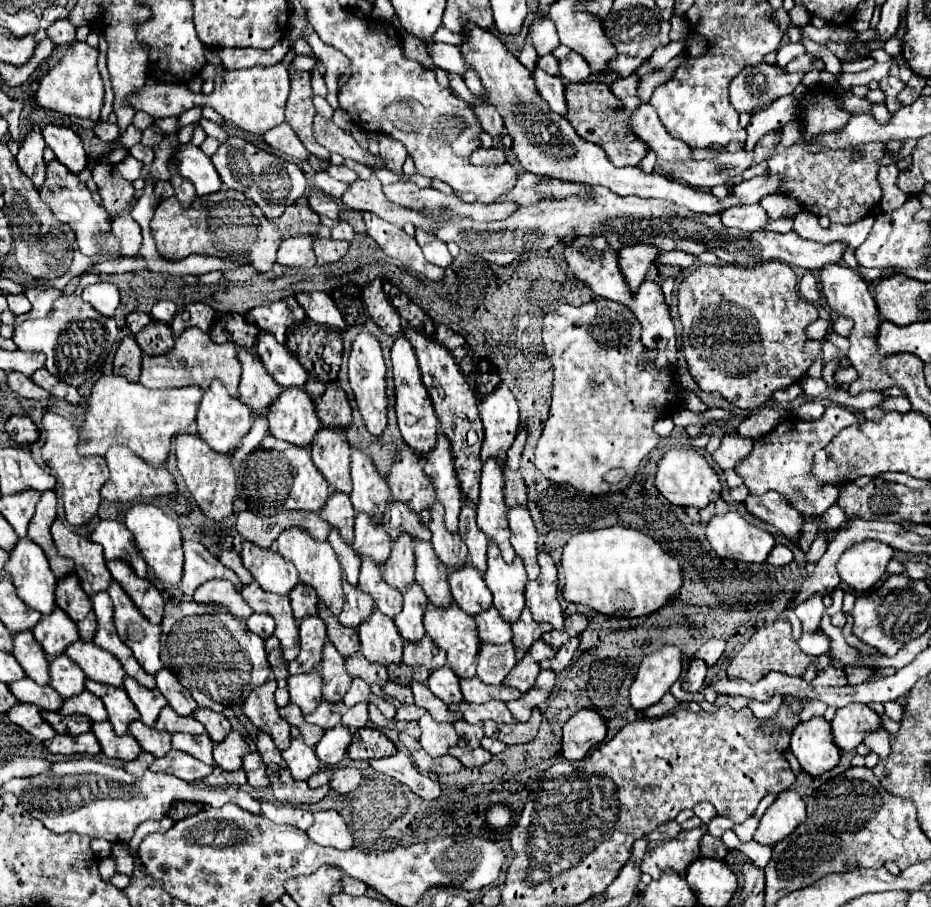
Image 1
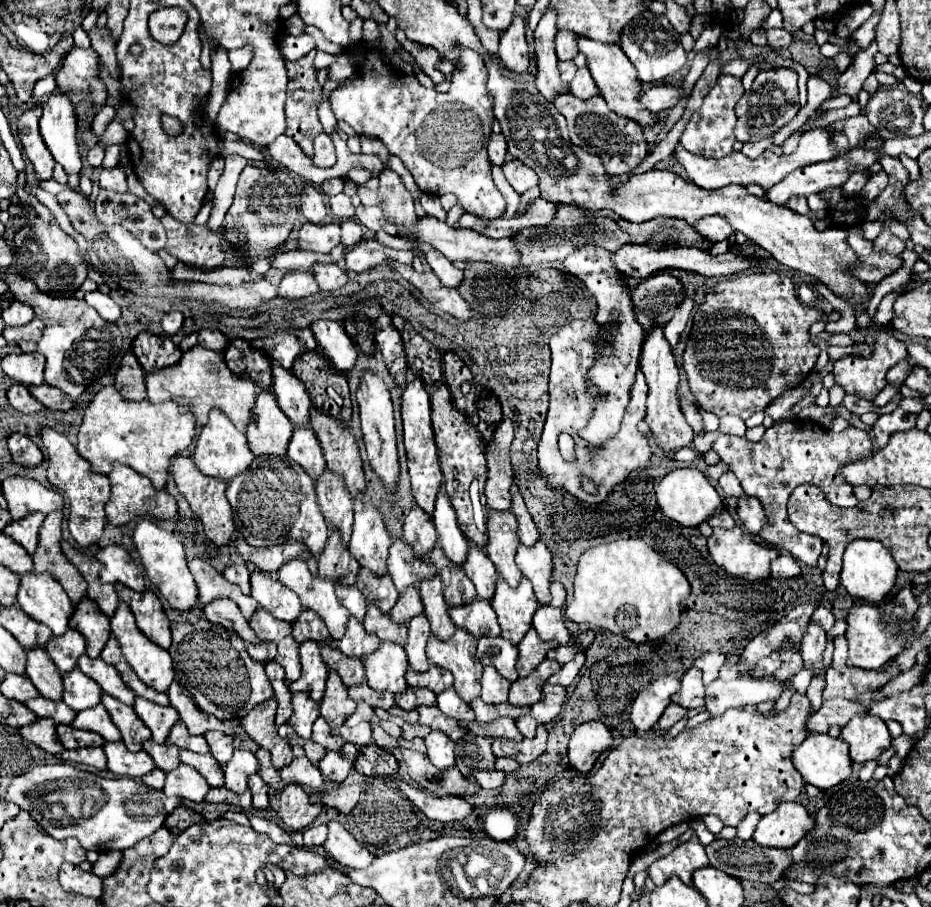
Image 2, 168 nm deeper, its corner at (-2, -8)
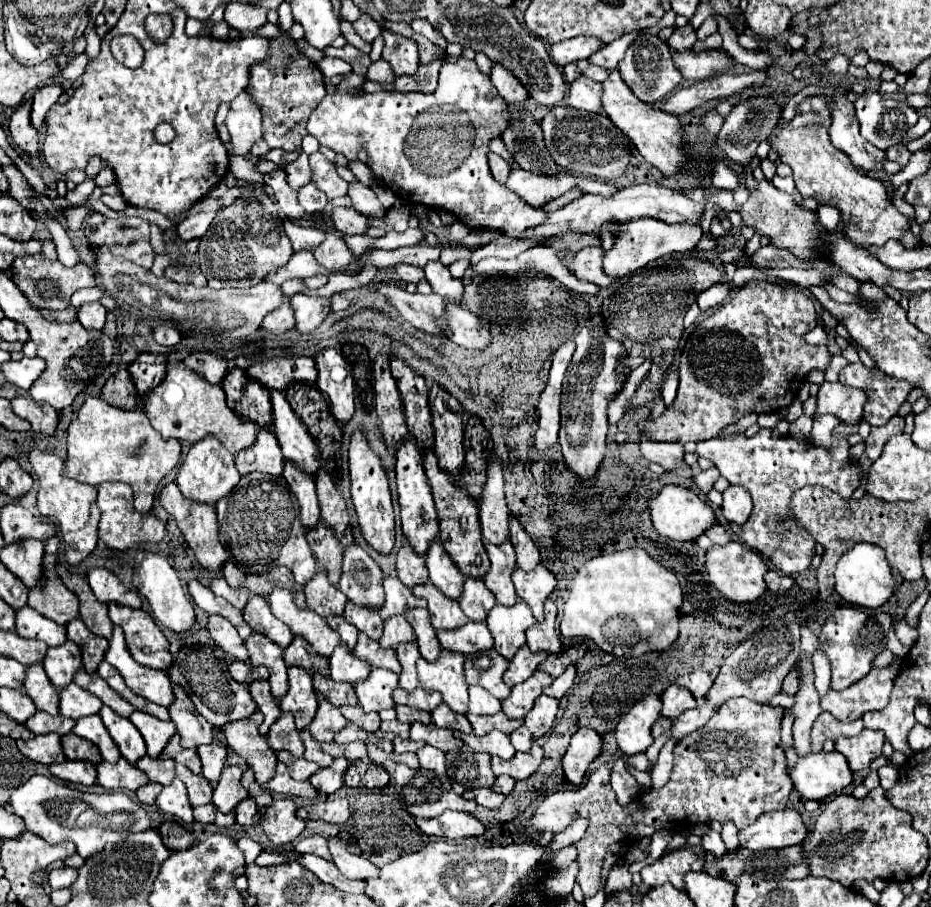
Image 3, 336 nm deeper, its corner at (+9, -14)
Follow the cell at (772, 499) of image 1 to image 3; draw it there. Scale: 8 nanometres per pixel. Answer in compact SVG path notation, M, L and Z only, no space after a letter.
M729 485L723 491L723 515L727 517L727 521L735 521L735 523L745 523L745 519L749 519L753 503L751 503L751 495L749 491L745 491L745 487L739 485Z

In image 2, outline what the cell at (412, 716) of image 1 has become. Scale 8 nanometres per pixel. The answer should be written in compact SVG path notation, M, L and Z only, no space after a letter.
M404 723L404 725L402 725L402 737L404 737L404 739L426 737L428 733L430 733L430 727L420 725L420 723Z

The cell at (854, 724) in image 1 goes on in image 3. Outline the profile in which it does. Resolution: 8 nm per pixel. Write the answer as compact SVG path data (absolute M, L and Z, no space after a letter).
M863 729L857 737L841 737L835 741L835 749L847 757L851 771L869 769L871 761L881 757L881 749L885 743L883 731Z

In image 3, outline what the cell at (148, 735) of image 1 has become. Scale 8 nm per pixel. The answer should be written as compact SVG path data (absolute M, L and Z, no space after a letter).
M149 755L141 757L137 761L137 767L149 777L149 781L155 781L155 783L161 783L161 785L169 785L175 777L175 763L173 759L153 759Z

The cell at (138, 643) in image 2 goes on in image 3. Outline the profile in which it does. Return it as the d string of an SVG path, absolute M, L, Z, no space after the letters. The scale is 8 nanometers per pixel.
M113 627L113 637L109 641L105 661L121 673L127 687L131 691L135 691L137 695L141 695L157 705L163 705L163 707L169 707L175 701L173 683L167 677L167 673L153 671L151 667L141 667L127 651L121 627Z

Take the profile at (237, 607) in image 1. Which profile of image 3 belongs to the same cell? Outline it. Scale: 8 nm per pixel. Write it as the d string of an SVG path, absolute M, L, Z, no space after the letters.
M211 615L207 629L209 629L211 639L215 641L217 647L221 647L229 655L233 655L237 661L249 659L249 653L247 653L243 639L237 635L237 629L227 619L221 619L219 615Z

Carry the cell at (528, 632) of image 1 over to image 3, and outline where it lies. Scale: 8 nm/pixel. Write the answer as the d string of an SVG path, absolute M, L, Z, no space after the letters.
M523 645L523 647L517 651L517 655L511 659L509 669L507 669L505 675L503 675L503 681L505 681L509 687L527 681L527 679L537 671L537 665L543 663L545 659L547 659L547 653L543 653L543 651L541 651L541 653L533 653L533 651L529 651L527 645Z

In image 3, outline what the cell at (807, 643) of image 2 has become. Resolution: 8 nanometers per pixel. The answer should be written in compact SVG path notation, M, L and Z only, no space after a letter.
M809 657L803 659L801 663L801 689L795 695L795 705L791 709L795 723L793 723L793 749L795 753L809 755L811 753L811 725L813 721L821 715L821 705L819 705L819 695L813 685L813 663Z

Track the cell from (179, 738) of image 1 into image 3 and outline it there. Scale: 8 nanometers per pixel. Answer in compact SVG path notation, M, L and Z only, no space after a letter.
M177 765L177 779L181 779L185 783L191 807L199 807L199 805L211 803L213 789L209 787L209 783L205 783L205 779L201 775L193 775L187 767Z

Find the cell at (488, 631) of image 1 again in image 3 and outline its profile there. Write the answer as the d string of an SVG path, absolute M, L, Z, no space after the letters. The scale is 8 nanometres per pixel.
M495 649L467 655L467 659L465 659L467 685L481 685L493 697L503 701L511 693L511 689L501 679L507 667L509 667L509 661L505 657L501 657Z

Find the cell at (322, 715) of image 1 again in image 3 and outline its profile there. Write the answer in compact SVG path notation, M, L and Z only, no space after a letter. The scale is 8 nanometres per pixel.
M307 729L301 731L301 741L303 741L303 745L305 745L305 755L303 755L305 759L317 763L319 767L329 767L329 765L333 763L333 759L321 751L321 745L309 735Z

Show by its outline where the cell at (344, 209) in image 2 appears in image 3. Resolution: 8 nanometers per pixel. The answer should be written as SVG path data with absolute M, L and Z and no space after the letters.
M337 207L333 211L333 225L337 231L347 235L367 235L369 229L367 217L357 213L353 207Z

